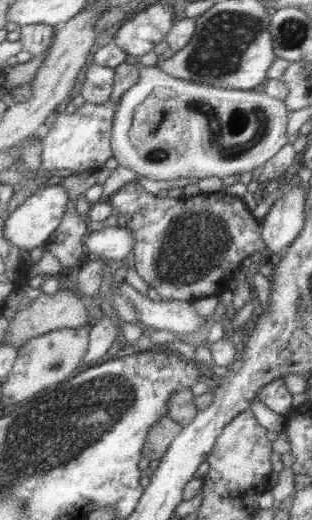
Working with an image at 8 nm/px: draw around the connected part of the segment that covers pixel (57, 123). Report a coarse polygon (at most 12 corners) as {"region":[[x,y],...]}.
{"region":[[116,66],[109,100],[58,109],[42,139],[45,172],[99,170],[113,114],[139,78]]}

